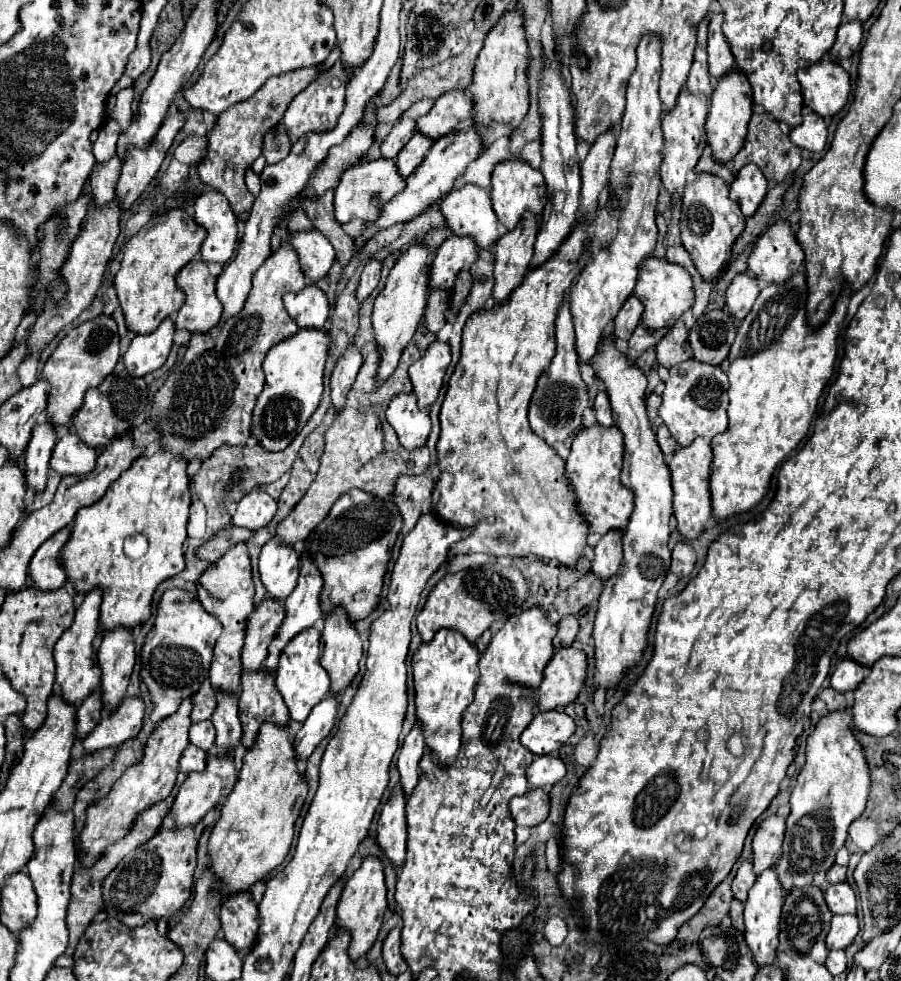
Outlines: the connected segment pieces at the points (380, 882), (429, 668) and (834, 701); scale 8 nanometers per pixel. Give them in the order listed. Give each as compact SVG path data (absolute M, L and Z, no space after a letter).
M365 856L359 870L353 872L353 876L343 886L343 894L337 906L337 928L345 928L351 932L351 944L349 944L349 956L357 960L361 954L365 954L373 942L377 940L379 928L385 920L387 912L387 888L385 888L385 874L383 864L377 856Z
M443 628L435 634L429 644L421 644L413 656L413 678L415 678L415 702L417 702L417 720L425 726L425 734L421 724L415 722L407 738L403 740L401 754L399 754L399 774L401 774L401 788L409 796L419 778L419 760L427 748L433 752L433 758L449 766L455 762L455 756L461 746L461 718L467 710L469 702L473 702L475 686L479 682L479 650L473 642L463 638L461 632Z
M829 686L829 688L823 688L823 690L819 692L819 698L827 702L827 708L829 708L829 710L837 710L837 708L847 706L847 698L845 698L845 694L833 690L831 686Z

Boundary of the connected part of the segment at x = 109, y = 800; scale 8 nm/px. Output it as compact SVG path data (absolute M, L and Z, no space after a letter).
M185 698L185 702L179 704L175 714L163 718L157 724L153 736L149 736L149 740L145 744L145 756L141 758L141 762L129 766L129 770L125 770L125 774L113 784L113 790L105 798L93 802L87 808L85 828L79 838L79 846L81 846L79 858L81 858L83 866L91 866L103 854L103 850L109 842L125 836L131 822L135 820L135 816L141 810L149 808L151 804L155 804L171 794L177 772L179 772L179 758L181 758L185 746L189 746L189 726L193 724L189 718L191 710L193 710L193 702L191 702L191 698Z

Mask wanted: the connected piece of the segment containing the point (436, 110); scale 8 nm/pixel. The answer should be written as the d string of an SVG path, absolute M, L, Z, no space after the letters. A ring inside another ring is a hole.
M449 90L435 100L429 114L417 120L417 130L429 138L441 138L451 130L469 130L475 120L475 102L465 90Z

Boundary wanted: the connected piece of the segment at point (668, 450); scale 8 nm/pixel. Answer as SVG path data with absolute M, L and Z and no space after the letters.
M661 426L661 428L657 430L657 442L659 442L659 448L661 448L661 452L665 454L665 458L671 458L671 456L675 454L677 442L675 442L675 438L669 434L669 430L665 430L665 426Z

